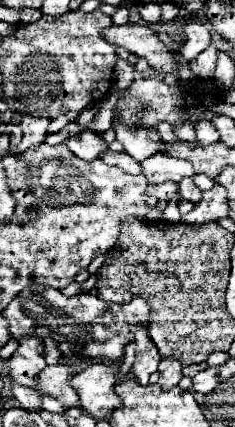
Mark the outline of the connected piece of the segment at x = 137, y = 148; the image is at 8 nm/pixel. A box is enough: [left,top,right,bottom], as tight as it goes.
[113,125,165,163]

